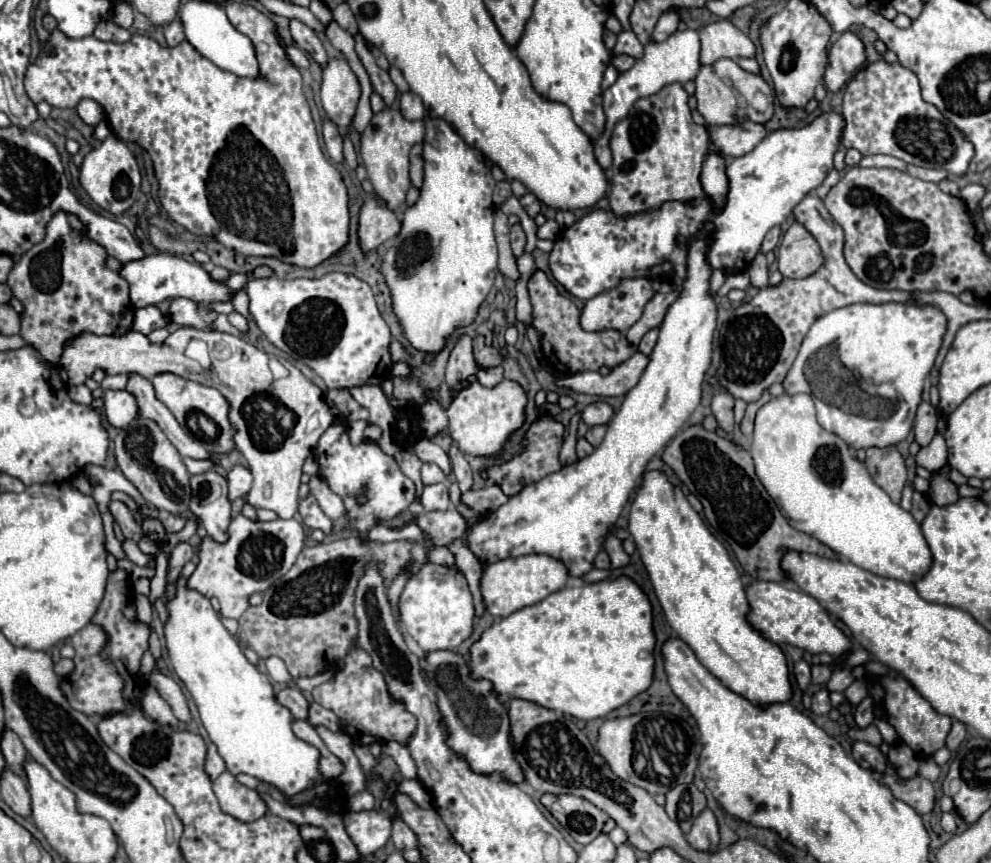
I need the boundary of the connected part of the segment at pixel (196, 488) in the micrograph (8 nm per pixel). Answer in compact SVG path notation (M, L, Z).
M214 469L190 479L192 501L190 511L202 517L202 525L216 543L228 541L230 525L230 501L228 501L228 483Z

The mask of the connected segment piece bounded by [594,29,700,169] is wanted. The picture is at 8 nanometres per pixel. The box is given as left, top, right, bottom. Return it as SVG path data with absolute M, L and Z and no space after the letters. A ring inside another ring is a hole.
M696 29L676 31L666 41L662 41L662 43L652 41L644 47L644 57L638 59L628 71L620 73L616 83L610 89L606 89L602 95L604 111L606 111L606 131L602 133L600 139L594 141L594 153L596 153L596 159L602 165L602 169L610 169L610 165L612 165L612 151L610 151L612 129L618 121L622 121L628 115L634 101L640 97L650 97L650 95L658 93L668 83L674 83L674 81L686 83L686 81L694 79L698 71L700 71L700 37L698 37Z

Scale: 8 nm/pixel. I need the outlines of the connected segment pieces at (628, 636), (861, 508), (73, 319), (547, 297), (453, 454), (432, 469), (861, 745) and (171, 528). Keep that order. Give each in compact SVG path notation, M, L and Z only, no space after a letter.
M624 575L586 583L582 587L564 587L540 603L496 621L472 645L470 667L474 679L488 679L494 683L494 689L504 703L520 697L576 719L590 721L606 717L650 687L654 677L654 647L656 635L652 627L652 605L646 593Z
M784 393L762 405L754 421L750 455L760 483L784 509L792 527L816 537L836 555L874 575L904 583L922 579L932 567L932 553L920 525L892 503L838 435L818 425L810 395Z
M56 213L52 217L52 221L46 225L44 241L28 249L28 253L24 253L20 261L14 263L6 285L24 307L20 335L52 365L58 363L64 343L82 331L94 335L124 335L132 329L134 307L128 297L128 283L116 271L106 267L106 251L94 241L86 239L84 225L74 215Z
M536 271L528 281L530 301L534 307L534 327L540 331L542 337L542 355L548 365L558 373L580 373L580 371L598 371L600 367L614 369L616 365L624 363L628 357L636 353L636 347L626 341L626 337L618 331L596 331L588 333L580 327L580 311L578 307L558 293L552 281L542 273Z
M454 443L450 447L448 455L450 455L450 461L452 461L452 473L456 475L458 485L462 489L462 493L464 493L464 491L468 491L472 487L472 469L470 469L464 453Z
M424 463L422 465L422 483L424 485L434 485L434 483L442 483L446 477L442 473L442 469L434 463Z
M856 741L852 745L852 757L858 761L858 765L862 765L864 769L870 771L878 771L884 773L886 771L886 759L882 755L882 751L870 743L864 741Z
M162 511L162 513L160 513L160 521L162 521L166 533L178 533L178 531L186 525L188 517L178 517L178 515L172 515L172 513Z

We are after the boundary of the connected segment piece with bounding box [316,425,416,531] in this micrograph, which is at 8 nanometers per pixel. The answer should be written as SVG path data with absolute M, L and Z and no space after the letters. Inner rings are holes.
M332 425L316 447L316 459L320 465L320 475L326 479L328 487L342 497L346 505L346 513L358 531L368 531L378 519L394 519L400 515L416 495L414 483L400 471L394 457L386 455L376 443L364 441L360 445L352 445L348 439L348 431L344 425ZM362 493L368 495L368 501L360 505L356 497Z

